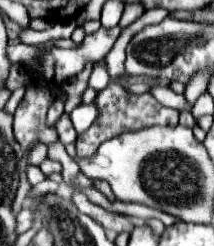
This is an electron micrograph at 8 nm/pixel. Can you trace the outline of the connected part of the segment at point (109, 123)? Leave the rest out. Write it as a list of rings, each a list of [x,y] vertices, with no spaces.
[[[110,84],[108,88],[104,88],[98,98],[96,104],[100,106],[100,116],[94,120],[94,124],[76,140],[76,156],[78,158],[90,158],[96,154],[98,146],[104,140],[116,138],[122,132],[134,132],[134,130],[142,130],[148,126],[176,126],[178,124],[178,112],[172,108],[164,108],[156,102],[156,98],[152,98],[152,94],[128,94],[126,88],[122,88],[120,84]]]

